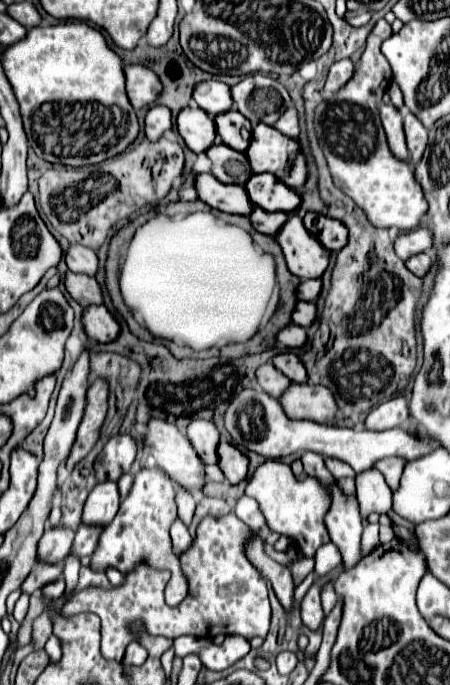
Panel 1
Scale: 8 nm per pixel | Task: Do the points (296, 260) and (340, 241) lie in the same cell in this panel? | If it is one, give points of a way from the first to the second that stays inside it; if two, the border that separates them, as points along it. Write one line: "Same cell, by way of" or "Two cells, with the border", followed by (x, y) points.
Two cells, with the border (303, 217), (307, 230), (310, 230), (311, 234), (314, 234), (315, 238), (318, 238), (319, 242), (322, 242), (323, 246), (330, 252)

